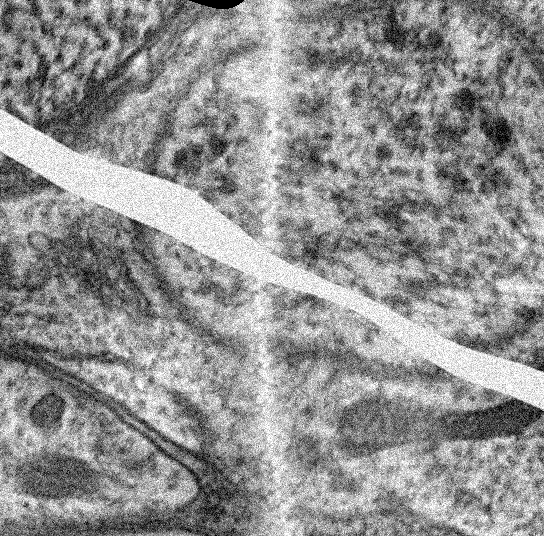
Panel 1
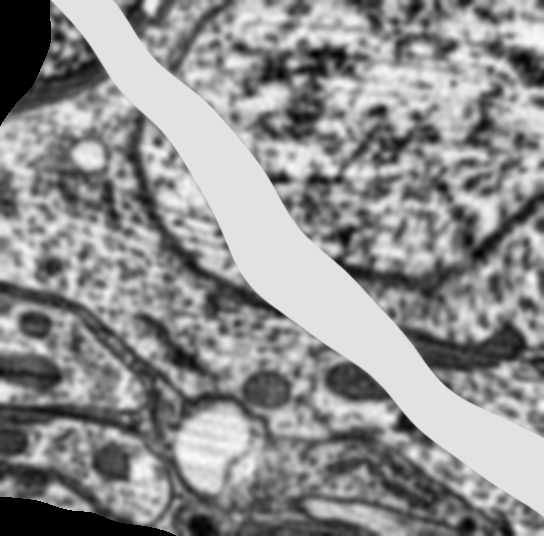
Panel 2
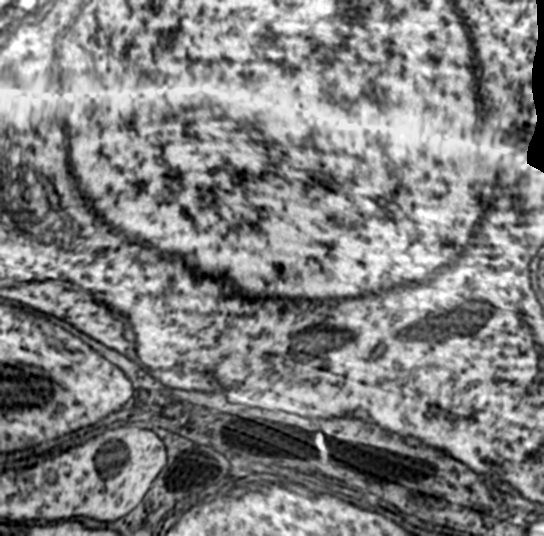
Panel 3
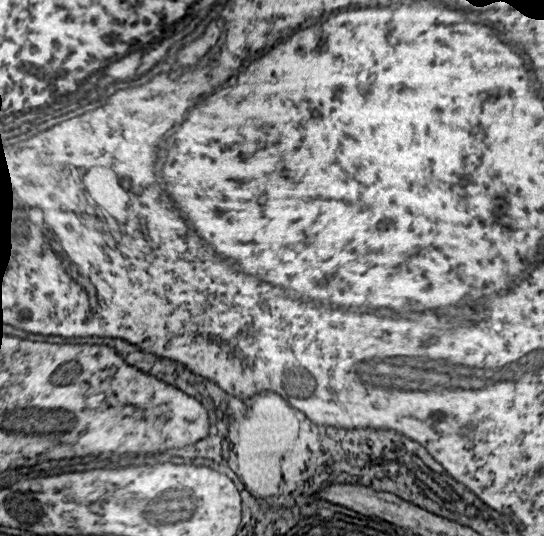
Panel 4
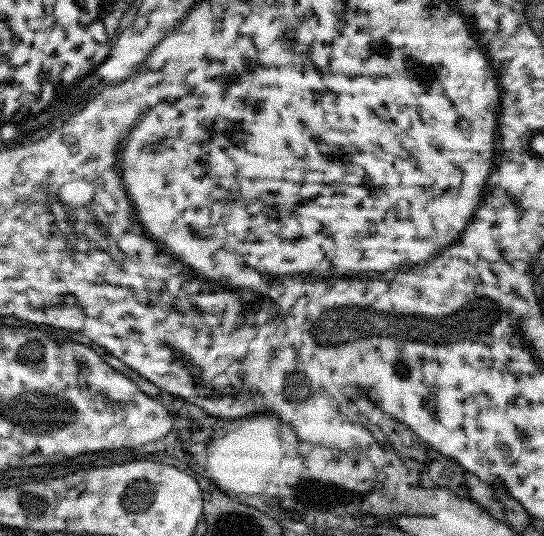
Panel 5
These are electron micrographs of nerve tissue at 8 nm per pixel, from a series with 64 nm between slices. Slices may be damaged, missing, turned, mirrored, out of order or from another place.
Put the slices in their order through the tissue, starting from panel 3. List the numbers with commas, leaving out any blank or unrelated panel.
3, 1, 5, 2, 4

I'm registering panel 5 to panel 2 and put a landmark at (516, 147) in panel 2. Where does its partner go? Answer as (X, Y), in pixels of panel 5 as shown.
(436, 160)

